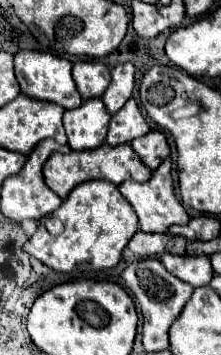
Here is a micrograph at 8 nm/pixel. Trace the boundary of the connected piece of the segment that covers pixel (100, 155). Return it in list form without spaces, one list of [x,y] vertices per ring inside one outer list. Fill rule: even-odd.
[[[101,144],[95,150],[81,150],[81,152],[69,152],[69,154],[59,154],[55,152],[43,166],[43,176],[45,184],[61,198],[65,200],[67,194],[81,182],[87,180],[109,180],[113,184],[121,184],[125,180],[133,182],[145,182],[151,176],[151,170],[139,160],[139,156],[133,152],[131,144],[121,144],[121,146],[109,146]]]

